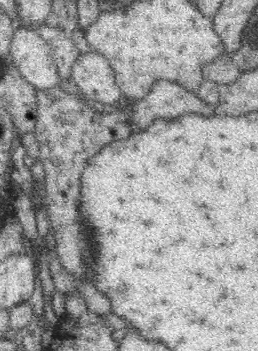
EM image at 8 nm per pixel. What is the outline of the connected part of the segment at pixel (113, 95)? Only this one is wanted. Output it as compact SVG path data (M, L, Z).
M97 52L80 54L73 64L71 76L85 99L99 102L102 108L115 108L124 95L117 84L109 62Z

